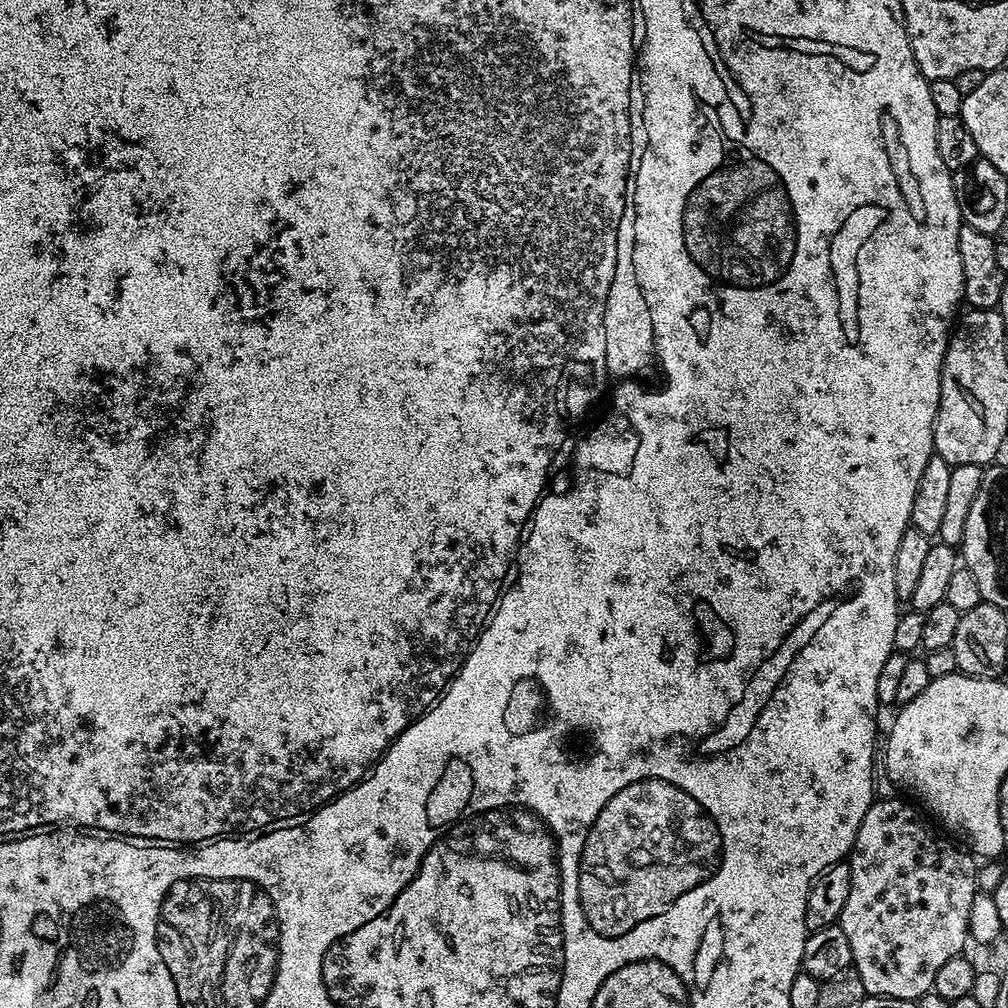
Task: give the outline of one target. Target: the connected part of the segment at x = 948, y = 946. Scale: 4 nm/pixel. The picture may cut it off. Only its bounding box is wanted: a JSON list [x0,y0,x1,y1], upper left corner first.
[838,798,978,1002]

